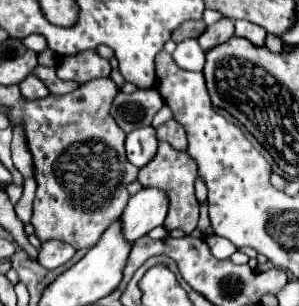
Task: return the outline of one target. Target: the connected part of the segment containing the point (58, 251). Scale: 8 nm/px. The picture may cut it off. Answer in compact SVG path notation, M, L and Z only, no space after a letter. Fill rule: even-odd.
M45 241L37 261L45 267L45 269L55 269L61 267L63 263L67 263L71 257L75 255L75 247L71 247L69 243L63 241Z

